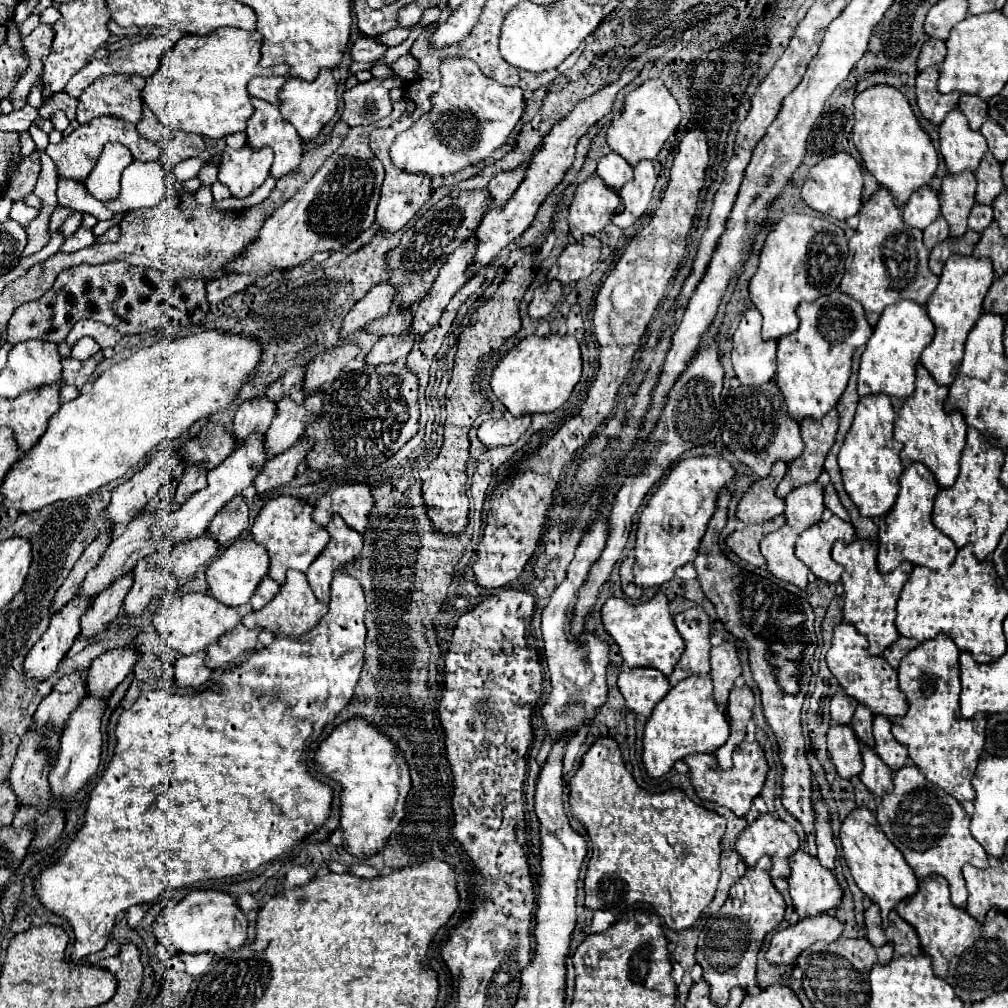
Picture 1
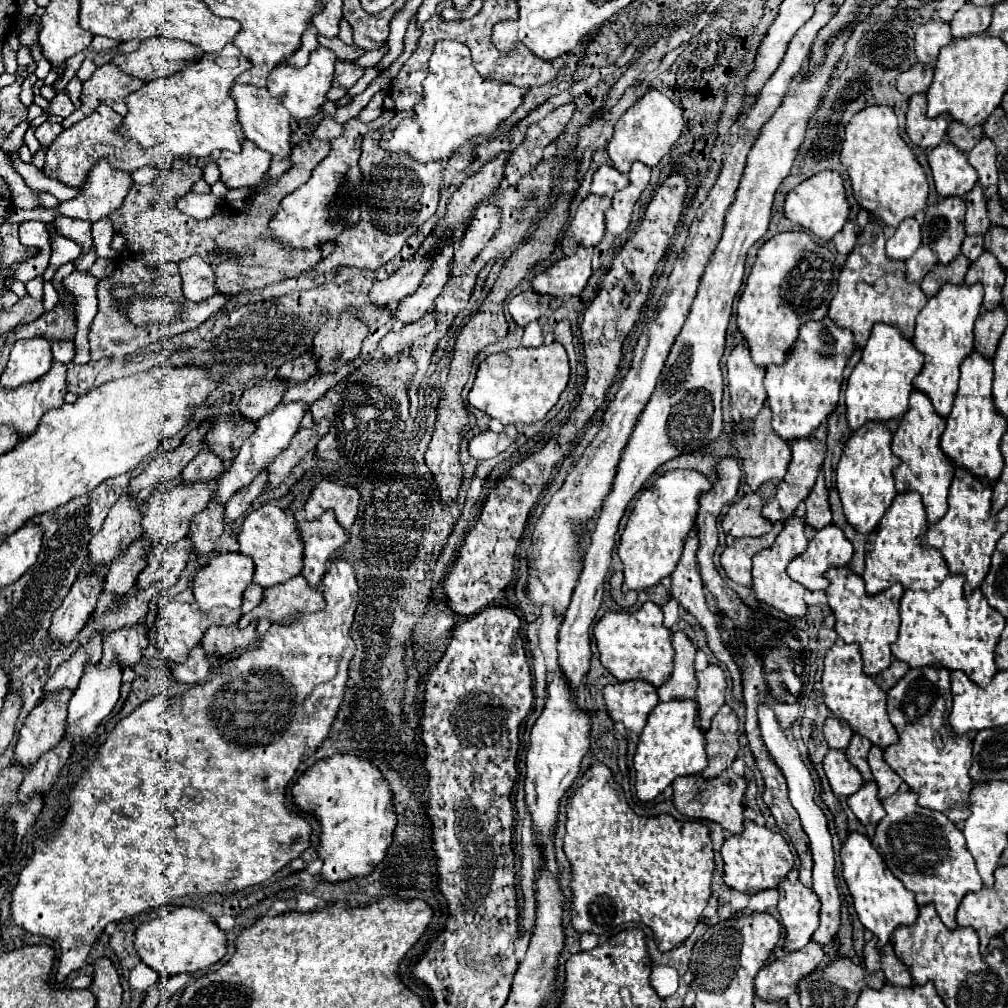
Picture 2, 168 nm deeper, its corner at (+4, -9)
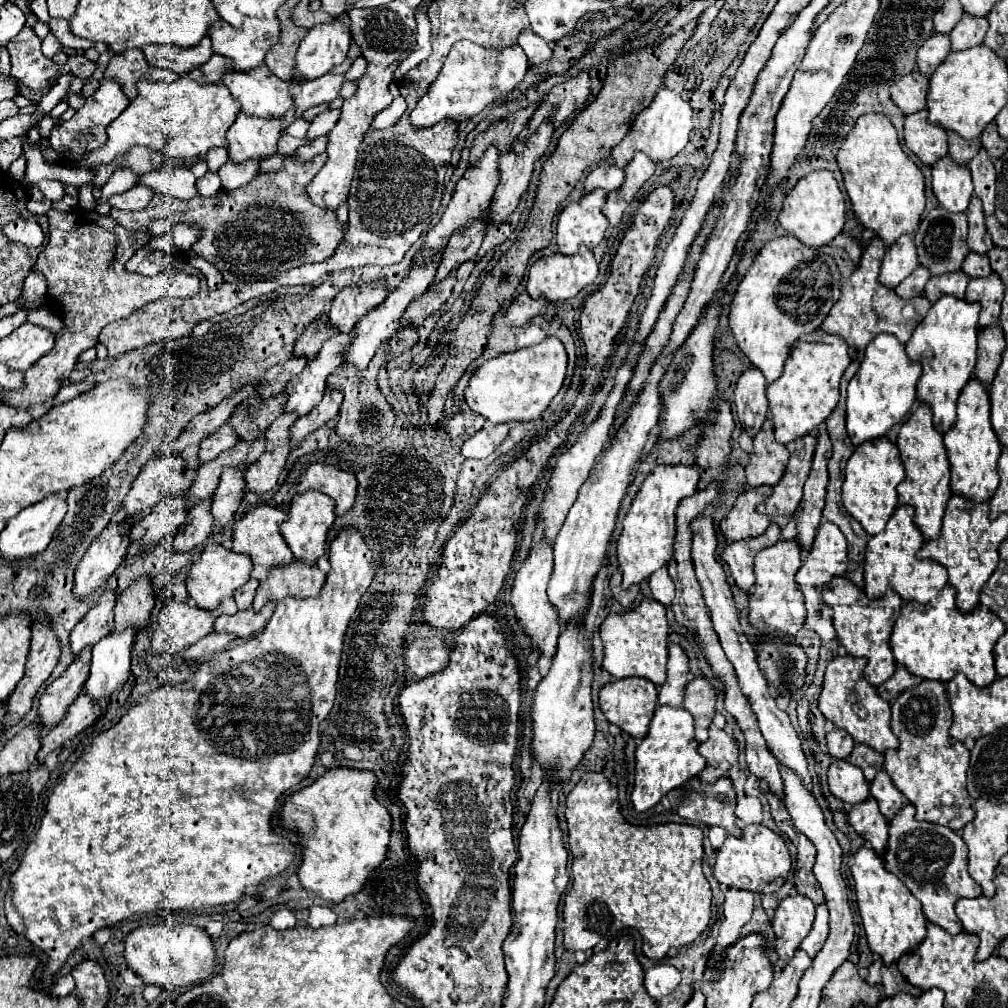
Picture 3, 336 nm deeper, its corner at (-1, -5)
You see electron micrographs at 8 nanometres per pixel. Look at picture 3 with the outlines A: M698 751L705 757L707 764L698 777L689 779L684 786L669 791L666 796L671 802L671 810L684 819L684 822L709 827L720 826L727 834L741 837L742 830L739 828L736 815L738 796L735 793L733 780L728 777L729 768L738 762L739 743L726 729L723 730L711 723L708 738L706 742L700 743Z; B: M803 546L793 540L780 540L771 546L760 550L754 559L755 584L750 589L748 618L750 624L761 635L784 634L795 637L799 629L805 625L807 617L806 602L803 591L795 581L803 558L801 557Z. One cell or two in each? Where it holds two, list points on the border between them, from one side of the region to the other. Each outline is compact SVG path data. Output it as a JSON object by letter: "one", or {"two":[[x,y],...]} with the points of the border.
{"A":{"two":[[698,777],[710,782],[722,776],[727,777]]},"B":"one"}

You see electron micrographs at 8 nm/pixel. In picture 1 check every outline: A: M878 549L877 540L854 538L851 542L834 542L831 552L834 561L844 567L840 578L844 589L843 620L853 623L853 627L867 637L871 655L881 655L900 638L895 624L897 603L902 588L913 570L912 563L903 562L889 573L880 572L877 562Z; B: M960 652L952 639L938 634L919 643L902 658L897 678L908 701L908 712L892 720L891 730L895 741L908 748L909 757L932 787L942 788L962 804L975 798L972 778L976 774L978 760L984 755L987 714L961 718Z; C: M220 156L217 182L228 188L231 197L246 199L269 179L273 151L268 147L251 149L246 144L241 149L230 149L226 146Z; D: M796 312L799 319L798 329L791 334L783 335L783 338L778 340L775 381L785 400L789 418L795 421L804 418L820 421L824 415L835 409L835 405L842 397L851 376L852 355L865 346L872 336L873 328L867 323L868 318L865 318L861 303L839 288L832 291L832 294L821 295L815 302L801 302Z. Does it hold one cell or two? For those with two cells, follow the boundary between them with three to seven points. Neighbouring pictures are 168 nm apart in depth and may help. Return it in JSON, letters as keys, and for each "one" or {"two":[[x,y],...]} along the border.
{"A":"one","B":"one","C":"one","D":"one"}

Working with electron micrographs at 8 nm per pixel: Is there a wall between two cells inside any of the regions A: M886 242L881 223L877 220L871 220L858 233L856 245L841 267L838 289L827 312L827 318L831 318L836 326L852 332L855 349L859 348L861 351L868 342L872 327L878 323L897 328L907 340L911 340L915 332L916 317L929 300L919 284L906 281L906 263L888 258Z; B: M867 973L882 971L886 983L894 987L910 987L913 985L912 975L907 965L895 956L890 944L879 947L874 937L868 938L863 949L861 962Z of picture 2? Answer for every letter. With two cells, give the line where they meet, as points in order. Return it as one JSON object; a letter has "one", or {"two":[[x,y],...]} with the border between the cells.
{"A":"one","B":"one"}

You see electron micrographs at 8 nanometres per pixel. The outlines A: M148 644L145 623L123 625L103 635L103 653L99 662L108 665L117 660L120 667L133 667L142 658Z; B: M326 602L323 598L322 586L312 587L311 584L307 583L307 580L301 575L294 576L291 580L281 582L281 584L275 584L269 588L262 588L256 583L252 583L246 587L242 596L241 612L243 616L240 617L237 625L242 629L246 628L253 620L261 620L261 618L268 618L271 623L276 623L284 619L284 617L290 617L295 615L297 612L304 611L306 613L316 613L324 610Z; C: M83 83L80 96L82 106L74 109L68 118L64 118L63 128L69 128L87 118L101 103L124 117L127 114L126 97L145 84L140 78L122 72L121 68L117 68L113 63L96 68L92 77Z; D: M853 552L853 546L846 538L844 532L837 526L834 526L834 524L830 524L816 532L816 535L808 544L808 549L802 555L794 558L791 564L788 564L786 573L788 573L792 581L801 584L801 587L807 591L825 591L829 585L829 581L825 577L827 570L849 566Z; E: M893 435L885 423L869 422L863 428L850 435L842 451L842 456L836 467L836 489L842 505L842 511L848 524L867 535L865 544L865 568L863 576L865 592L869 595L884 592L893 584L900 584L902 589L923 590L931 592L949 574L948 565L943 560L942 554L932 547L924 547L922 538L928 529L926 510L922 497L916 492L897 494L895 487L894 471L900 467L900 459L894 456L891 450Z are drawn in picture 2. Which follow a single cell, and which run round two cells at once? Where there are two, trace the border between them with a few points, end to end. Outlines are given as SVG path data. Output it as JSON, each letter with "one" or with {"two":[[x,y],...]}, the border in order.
{"A":"one","B":{"two":[[263,588],[262,599],[251,610],[243,614]]},"C":"one","D":"one","E":{"two":[[897,494],[879,519],[876,529],[867,535]]}}

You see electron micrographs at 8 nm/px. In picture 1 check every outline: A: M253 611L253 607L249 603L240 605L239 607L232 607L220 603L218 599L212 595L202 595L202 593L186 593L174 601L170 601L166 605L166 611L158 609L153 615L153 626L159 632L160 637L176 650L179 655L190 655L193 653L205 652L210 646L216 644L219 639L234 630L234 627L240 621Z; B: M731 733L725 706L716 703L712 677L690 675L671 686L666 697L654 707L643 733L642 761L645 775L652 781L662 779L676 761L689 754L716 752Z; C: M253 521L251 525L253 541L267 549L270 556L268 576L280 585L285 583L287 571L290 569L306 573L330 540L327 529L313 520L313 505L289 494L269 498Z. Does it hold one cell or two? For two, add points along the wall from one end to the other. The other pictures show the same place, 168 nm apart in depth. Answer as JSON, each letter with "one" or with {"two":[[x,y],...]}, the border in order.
{"A":"one","B":"one","C":"one"}

